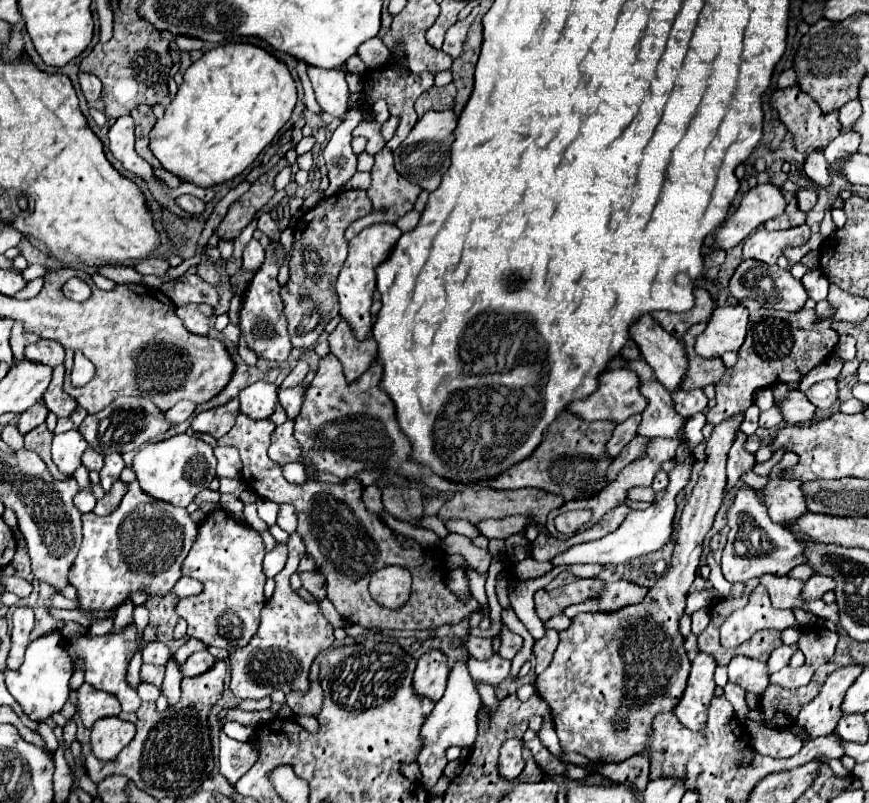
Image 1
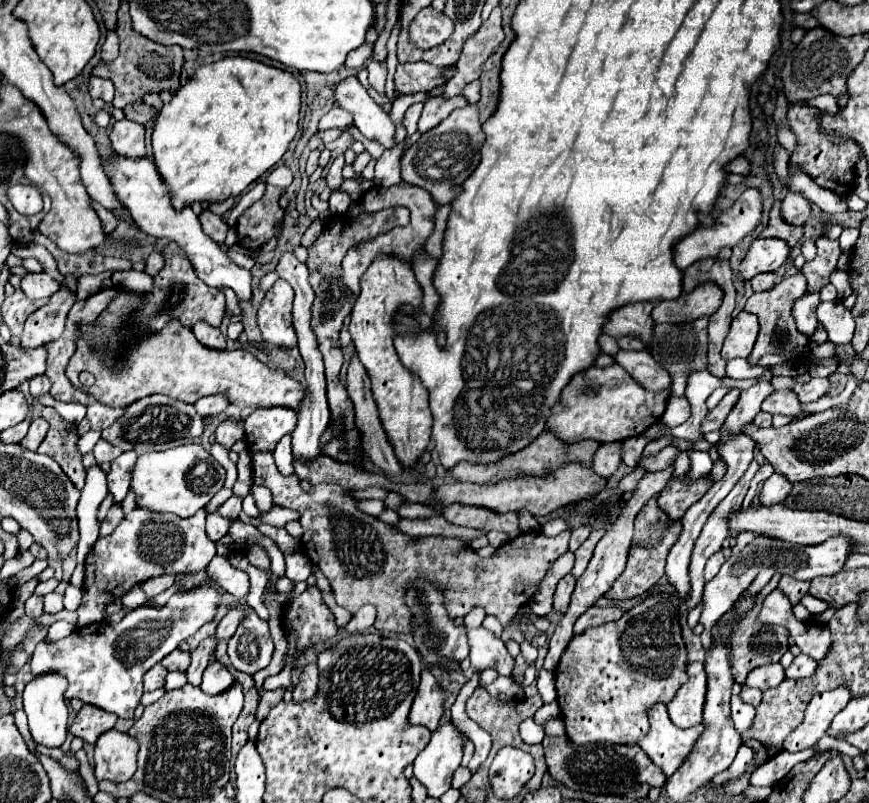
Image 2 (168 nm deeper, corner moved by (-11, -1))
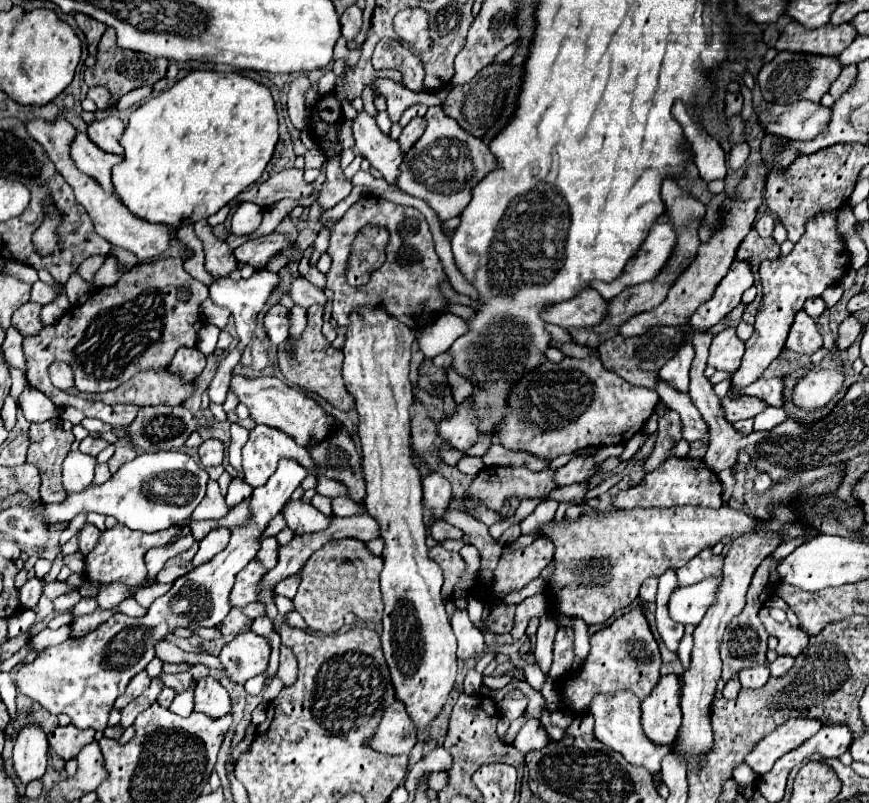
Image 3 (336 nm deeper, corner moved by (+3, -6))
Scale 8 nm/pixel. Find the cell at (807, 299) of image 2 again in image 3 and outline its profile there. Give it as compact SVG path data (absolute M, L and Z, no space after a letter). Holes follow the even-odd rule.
M803 310L797 312L785 346L801 354L813 354L823 346L823 336L819 334L817 324L809 316L805 316Z

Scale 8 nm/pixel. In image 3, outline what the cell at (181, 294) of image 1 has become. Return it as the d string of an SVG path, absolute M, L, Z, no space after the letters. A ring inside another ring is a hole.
M161 258L157 262L143 262L131 272L123 274L115 286L97 288L83 306L73 306L57 324L43 328L35 336L23 338L23 352L27 362L27 382L41 390L55 406L73 406L87 416L99 418L109 425L122 439L123 426L131 424L139 412L139 406L109 406L103 402L83 400L79 396L61 392L49 380L48 368L55 362L67 362L75 372L75 386L81 392L107 392L115 390L131 376L143 370L165 370L179 348L191 348L197 342L197 332L203 326L199 306L209 296L209 290L199 280L191 278L183 270L181 258ZM181 286L191 286L191 300L177 300Z

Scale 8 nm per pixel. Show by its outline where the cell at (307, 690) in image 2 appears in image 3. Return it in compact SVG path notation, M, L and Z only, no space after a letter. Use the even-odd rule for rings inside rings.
M281 646L281 664L279 664L279 672L277 676L287 684L291 684L297 678L297 660L293 656L293 652L287 646Z

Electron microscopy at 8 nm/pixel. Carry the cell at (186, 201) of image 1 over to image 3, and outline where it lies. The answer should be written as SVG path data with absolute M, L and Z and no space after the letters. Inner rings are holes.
M201 220L195 224L195 234L199 236L199 240L203 242L203 248L205 248L205 270L215 280L229 276L237 268L231 246L227 242L221 242L215 238L207 220Z

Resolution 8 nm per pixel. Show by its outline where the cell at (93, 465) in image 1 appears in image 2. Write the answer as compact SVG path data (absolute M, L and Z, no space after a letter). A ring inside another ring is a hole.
M101 439L101 441L95 445L93 455L95 455L97 463L101 465L101 463L111 463L111 461L119 455L119 451L117 451L113 445L107 445L107 443Z

